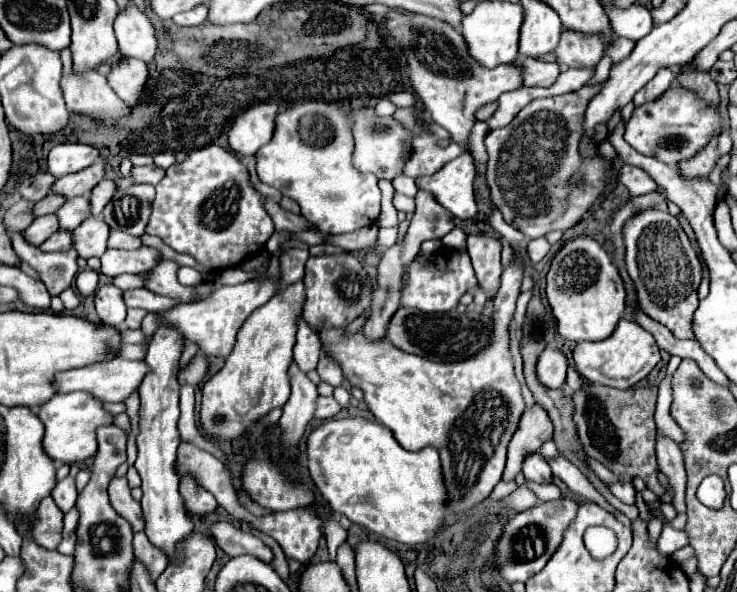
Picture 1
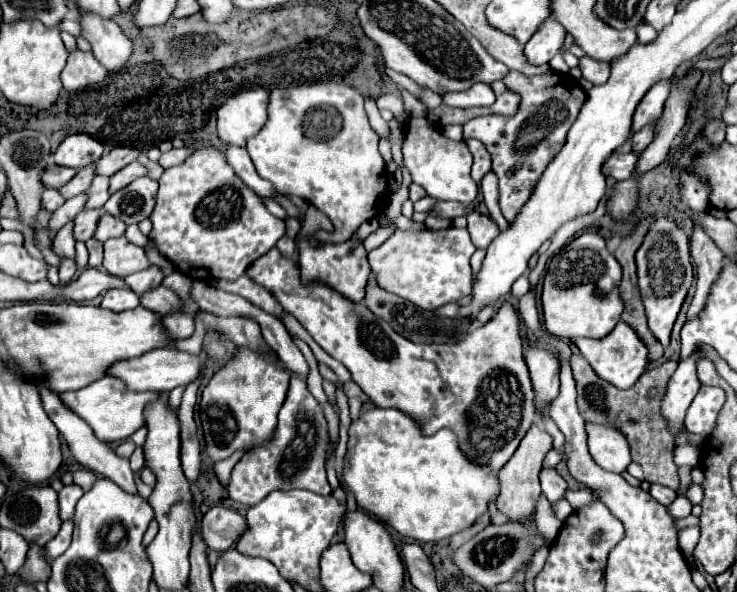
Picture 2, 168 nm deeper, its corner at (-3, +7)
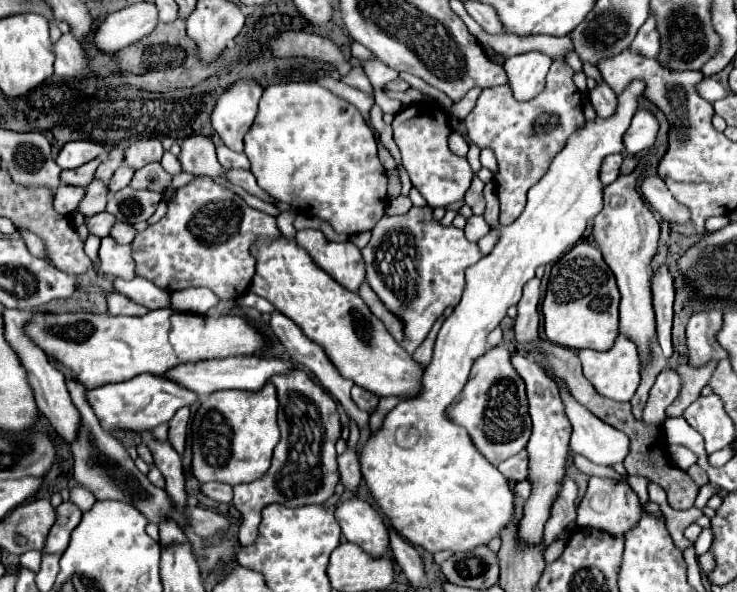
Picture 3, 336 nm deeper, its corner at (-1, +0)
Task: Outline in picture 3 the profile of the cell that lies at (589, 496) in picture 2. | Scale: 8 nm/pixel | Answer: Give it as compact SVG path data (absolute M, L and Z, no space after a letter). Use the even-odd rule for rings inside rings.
M591 477L589 489L577 509L577 525L625 537L639 523L639 517L643 515L641 509L643 507L639 503L639 497L633 493L627 481L615 481L611 477Z

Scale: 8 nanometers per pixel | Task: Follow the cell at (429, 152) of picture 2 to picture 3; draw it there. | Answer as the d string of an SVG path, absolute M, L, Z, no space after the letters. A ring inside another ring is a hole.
M415 103L401 109L393 119L393 139L401 151L403 165L411 177L411 183L419 189L429 207L447 207L449 203L463 201L465 191L471 185L471 167L465 157L451 153L447 139L451 135L449 115L431 103Z

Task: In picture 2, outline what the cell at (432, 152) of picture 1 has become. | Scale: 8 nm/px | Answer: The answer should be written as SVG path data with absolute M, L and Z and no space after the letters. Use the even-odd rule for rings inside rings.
M519 72L507 74L503 80L521 94L519 112L511 118L505 116L483 116L473 118L463 126L463 138L477 138L485 144L491 158L495 160L499 178L499 208L507 222L513 222L529 196L545 166L555 158L555 154L565 146L569 126L577 120L583 106L585 92L573 76L565 74L543 74L543 76L521 76Z

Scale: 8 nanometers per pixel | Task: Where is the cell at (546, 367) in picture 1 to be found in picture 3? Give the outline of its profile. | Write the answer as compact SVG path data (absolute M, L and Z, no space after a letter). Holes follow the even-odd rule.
M513 355L511 363L519 377L527 385L527 397L529 397L529 415L533 419L533 435L527 443L529 453L529 481L531 481L531 495L523 505L523 517L517 523L517 539L523 541L523 545L537 545L543 539L543 525L551 513L551 505L555 503L561 481L565 477L567 459L569 459L569 437L571 437L571 423L567 421L557 383L551 381L551 377L545 375L545 371L531 361L527 355Z

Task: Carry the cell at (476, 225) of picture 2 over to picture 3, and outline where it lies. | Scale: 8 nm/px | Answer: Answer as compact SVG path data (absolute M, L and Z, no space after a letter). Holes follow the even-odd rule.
M471 215L471 217L467 219L467 225L465 225L465 237L467 237L469 241L479 241L483 235L489 233L489 229L491 229L491 227L485 223L483 217Z

